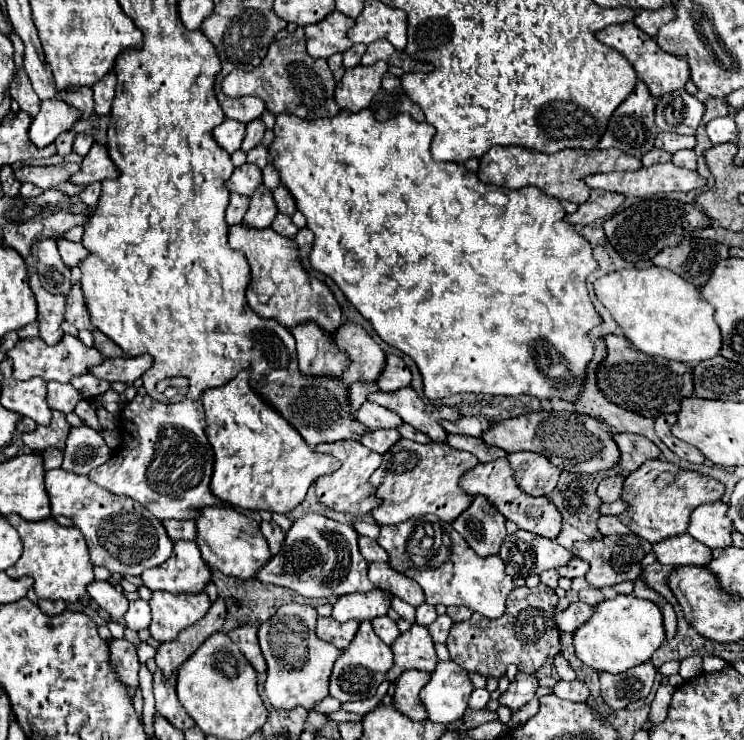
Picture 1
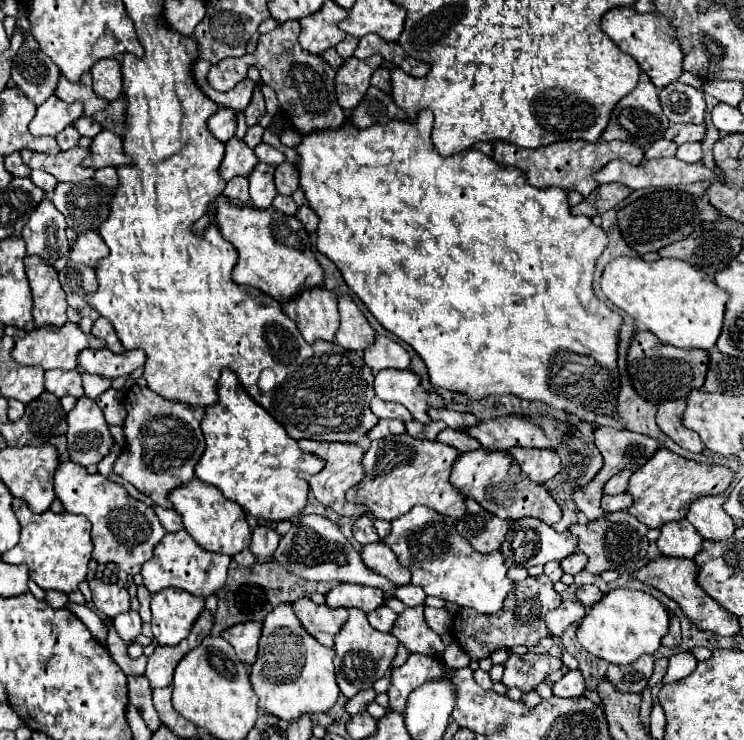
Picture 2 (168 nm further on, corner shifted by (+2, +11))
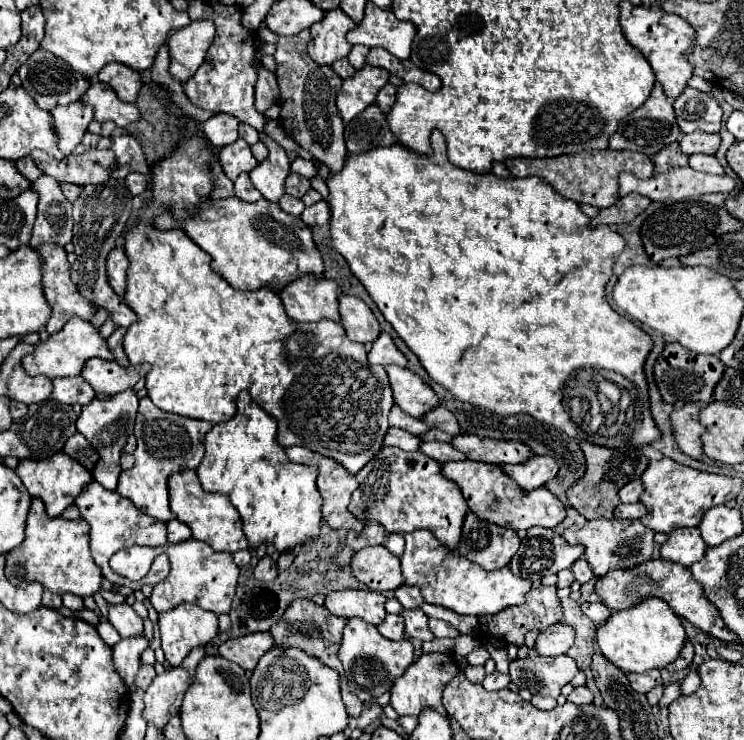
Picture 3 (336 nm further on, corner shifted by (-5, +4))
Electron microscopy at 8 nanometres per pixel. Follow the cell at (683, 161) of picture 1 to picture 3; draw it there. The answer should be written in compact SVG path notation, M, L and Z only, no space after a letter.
M691 155L689 167L693 167L695 171L701 171L701 173L711 173L711 175L725 173L723 167L719 165L719 161L713 155Z

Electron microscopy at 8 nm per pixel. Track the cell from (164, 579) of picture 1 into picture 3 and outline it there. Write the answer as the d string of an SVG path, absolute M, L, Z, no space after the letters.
M187 539L175 545L165 545L163 551L169 555L171 573L167 575L165 581L153 587L153 593L149 597L151 605L159 615L185 601L195 603L207 611L213 611L215 615L229 613L239 575L239 567L233 563L233 557L229 553L217 553L207 543L195 539Z

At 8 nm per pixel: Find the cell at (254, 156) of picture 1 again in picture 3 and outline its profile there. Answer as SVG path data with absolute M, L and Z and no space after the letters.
M245 123L239 125L239 137L241 137L243 141L247 141L249 145L253 145L253 143L259 141L259 133L257 133L251 125L245 125Z

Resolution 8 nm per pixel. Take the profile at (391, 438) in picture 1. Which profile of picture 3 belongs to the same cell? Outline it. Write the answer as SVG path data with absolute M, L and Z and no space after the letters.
M389 427L387 435L385 435L385 445L397 447L397 449L403 449L403 451L417 451L419 445L421 445L421 439L403 431L403 429Z

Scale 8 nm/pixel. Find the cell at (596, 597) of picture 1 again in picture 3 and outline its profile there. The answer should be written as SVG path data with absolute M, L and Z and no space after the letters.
M583 603L581 605L581 611L595 623L595 625L603 625L609 617L611 617L611 611L603 605L603 603Z

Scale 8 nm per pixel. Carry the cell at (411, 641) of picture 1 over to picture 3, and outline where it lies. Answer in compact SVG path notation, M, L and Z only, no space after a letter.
M403 609L401 617L405 619L405 637L409 639L421 639L421 641L431 641L433 635L427 625L427 615L421 609Z

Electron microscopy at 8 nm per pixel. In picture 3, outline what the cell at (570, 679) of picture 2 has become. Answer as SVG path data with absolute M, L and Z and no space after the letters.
M575 687L573 693L567 697L567 701L575 705L587 705L587 703L593 703L593 693L587 687Z

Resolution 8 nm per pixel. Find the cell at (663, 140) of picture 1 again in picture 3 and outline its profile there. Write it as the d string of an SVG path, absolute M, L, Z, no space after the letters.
M695 131L695 133L689 133L681 139L681 151L687 153L687 155L693 155L693 153L705 153L705 155L715 155L717 149L719 149L719 135L717 133L703 133L703 131Z

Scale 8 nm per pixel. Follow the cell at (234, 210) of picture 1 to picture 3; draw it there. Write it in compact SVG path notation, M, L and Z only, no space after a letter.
M243 173L235 179L235 195L243 201L249 201L249 203L255 203L255 201L261 199L261 193L251 185L247 173Z

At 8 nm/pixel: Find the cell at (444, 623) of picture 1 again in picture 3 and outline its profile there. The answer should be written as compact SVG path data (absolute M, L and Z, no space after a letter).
M429 619L429 629L431 629L431 633L435 635L435 637L449 637L449 639L455 639L455 637L459 637L459 631L453 627L453 625L449 625L449 623L445 623L445 621L439 621L439 619Z

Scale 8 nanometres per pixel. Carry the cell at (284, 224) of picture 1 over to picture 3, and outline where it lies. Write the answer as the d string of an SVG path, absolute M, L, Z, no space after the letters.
M283 195L283 197L279 199L279 207L281 207L285 213L291 213L291 215L295 215L295 217L299 217L301 211L305 209L303 201L301 201L301 199L295 199L295 197L291 197L291 195Z

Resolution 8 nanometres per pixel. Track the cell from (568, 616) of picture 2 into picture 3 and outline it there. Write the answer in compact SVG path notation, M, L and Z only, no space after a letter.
M555 623L553 627L547 627L545 631L539 633L539 637L535 641L535 651L539 655L547 655L547 657L563 655L573 645L573 639L575 639L575 631L569 625Z

